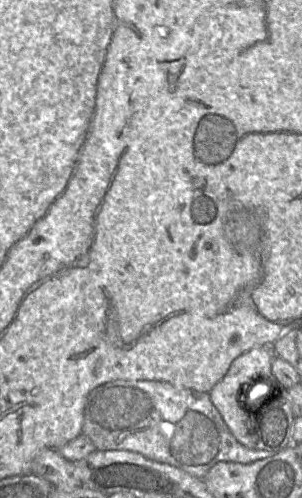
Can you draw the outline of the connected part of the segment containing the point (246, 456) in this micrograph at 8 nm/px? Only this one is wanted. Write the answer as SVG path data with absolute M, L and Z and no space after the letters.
M115 380L94 388L86 399L82 433L97 450L127 450L144 457L184 470L193 477L203 479L218 462L249 464L269 458L276 452L252 450L239 443L230 432L209 393L178 388L160 381Z

